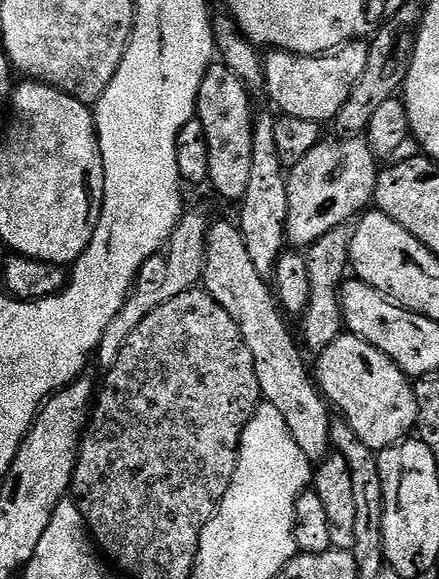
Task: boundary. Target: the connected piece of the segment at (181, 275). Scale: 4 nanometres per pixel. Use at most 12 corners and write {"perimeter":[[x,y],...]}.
{"perimeter":[[186,212],[145,260],[95,361],[108,371],[131,331],[202,284],[207,221]]}

